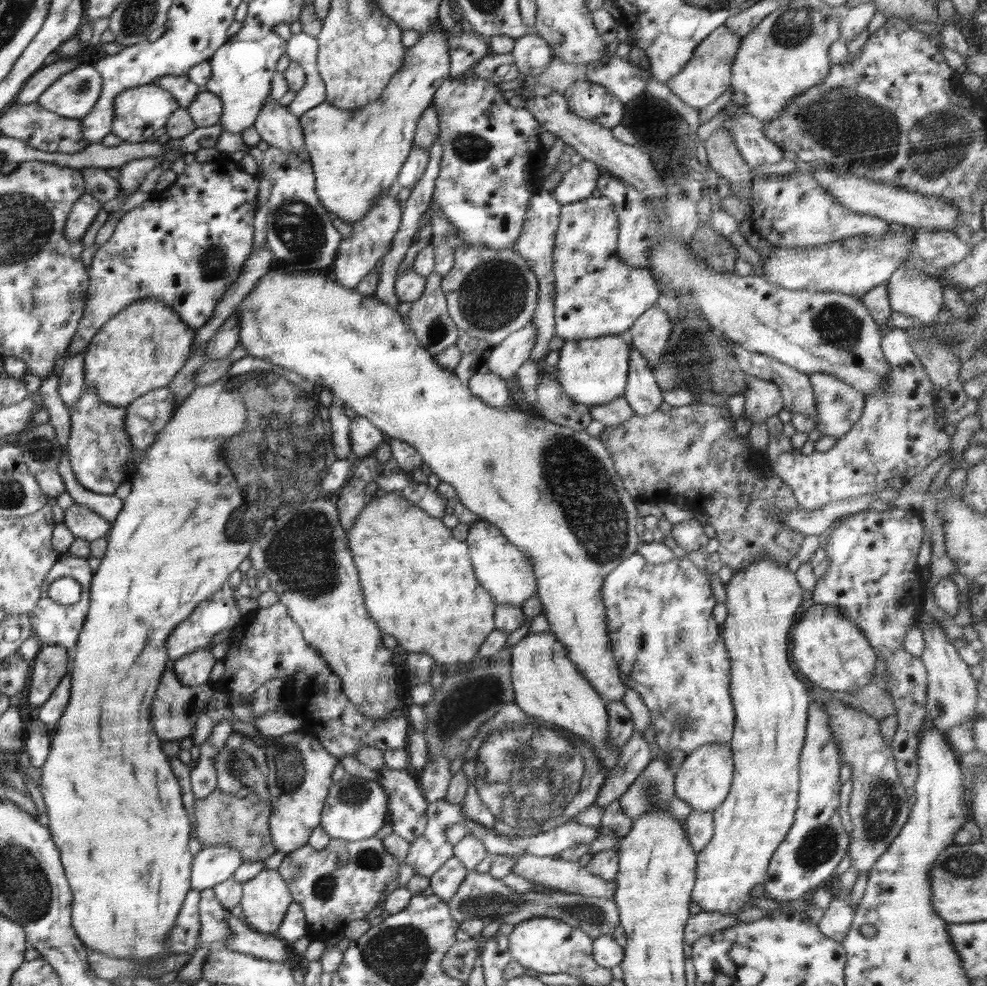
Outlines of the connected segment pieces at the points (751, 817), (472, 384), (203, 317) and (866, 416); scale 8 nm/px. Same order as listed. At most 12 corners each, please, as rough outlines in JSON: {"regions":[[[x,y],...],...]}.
{"regions":[[[726,584],[734,772],[691,901],[735,916],[794,822],[812,700],[788,662],[804,589]],[[485,369],[472,375],[470,393],[503,408],[511,398],[504,377]],[[185,166],[92,258],[66,360],[142,300],[202,328],[252,252],[259,182]],[[905,329],[887,384],[826,453],[770,437],[765,459],[814,510],[904,489],[951,449]]]}

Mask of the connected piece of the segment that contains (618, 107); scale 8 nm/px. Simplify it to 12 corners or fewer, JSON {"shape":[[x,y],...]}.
{"shape":[[586,78],[563,96],[572,114],[612,129],[624,102]]}

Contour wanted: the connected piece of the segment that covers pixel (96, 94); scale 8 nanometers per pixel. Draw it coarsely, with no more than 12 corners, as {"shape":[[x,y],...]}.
{"shape":[[91,64],[60,76],[38,105],[81,119],[101,96]]}

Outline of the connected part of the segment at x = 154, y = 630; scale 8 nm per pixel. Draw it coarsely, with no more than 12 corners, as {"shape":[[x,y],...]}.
{"shape":[[250,355],[145,451],[39,789],[88,950],[192,889],[166,640],[337,457]]}

